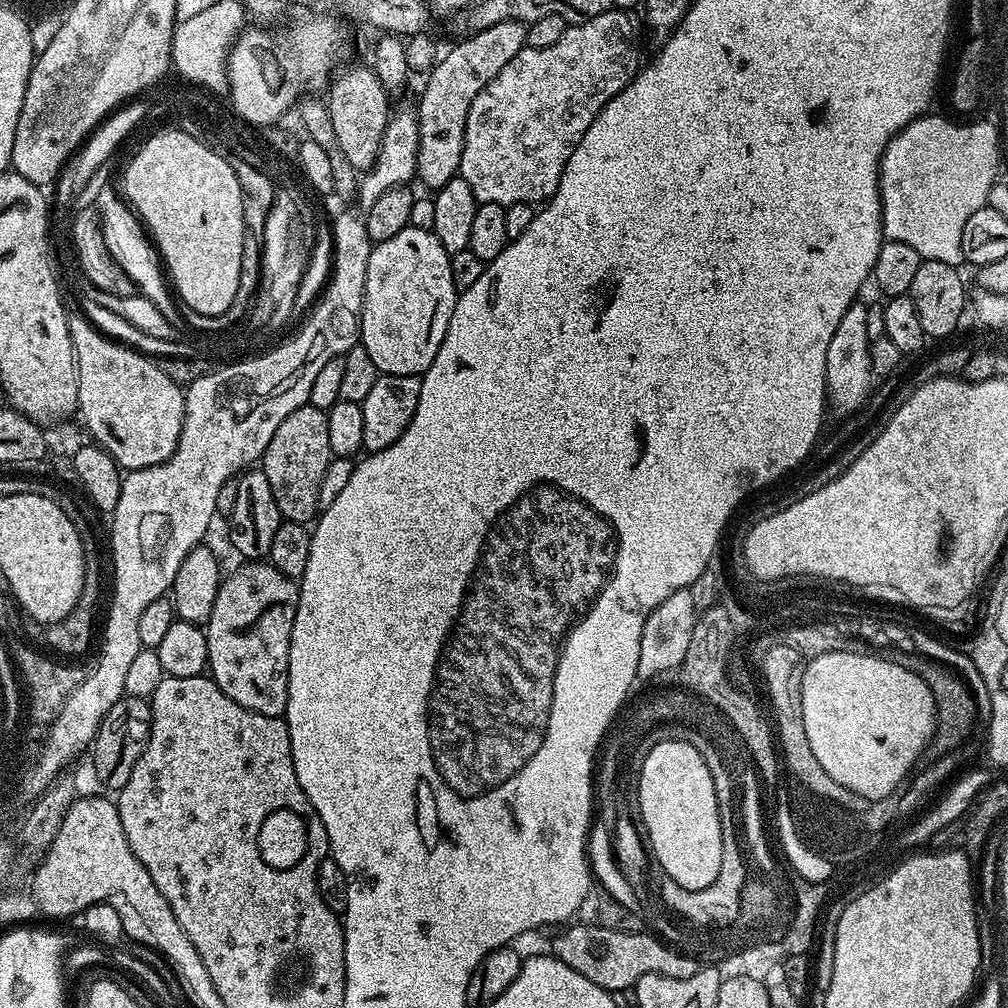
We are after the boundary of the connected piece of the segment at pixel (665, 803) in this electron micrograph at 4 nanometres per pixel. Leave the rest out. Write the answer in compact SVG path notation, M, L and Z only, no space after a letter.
M660 738L657 745L648 750L642 762L638 789L638 807L644 819L647 843L651 855L656 855L663 875L669 880L678 882L686 890L702 890L702 886L710 886L714 878L718 878L718 870L722 866L722 817L718 814L721 804L716 801L714 780L710 776L702 754L688 740L669 740Z

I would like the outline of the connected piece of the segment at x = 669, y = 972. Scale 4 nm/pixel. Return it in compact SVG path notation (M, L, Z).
M569 923L560 930L565 932L557 934L556 941L550 948L551 955L566 962L570 970L578 970L582 978L590 978L594 986L602 986L613 994L619 994L623 988L635 989L642 974L666 974L666 978L690 978L690 974L694 974L698 967L695 959L677 950L659 935L647 936L644 932L623 932L620 928L603 928L600 924L576 923Z

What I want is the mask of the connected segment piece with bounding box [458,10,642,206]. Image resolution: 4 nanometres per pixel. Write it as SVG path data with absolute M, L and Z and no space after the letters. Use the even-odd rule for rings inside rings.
M609 10L580 24L572 24L546 50L525 46L488 85L474 98L470 114L466 114L466 138L462 146L459 176L474 190L481 204L519 204L547 202L558 190L562 170L570 162L570 154L582 142L582 134L590 130L590 122L636 76L641 67L640 32L624 10Z

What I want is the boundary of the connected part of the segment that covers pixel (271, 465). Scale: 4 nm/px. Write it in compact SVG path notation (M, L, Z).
M306 403L294 410L294 414L290 414L290 418L278 426L278 430L274 430L274 438L270 438L270 446L266 446L262 457L262 467L270 481L270 490L274 490L274 502L278 502L278 510L284 520L307 525L317 519L321 511L318 490L322 490L326 466L333 458L325 409Z

